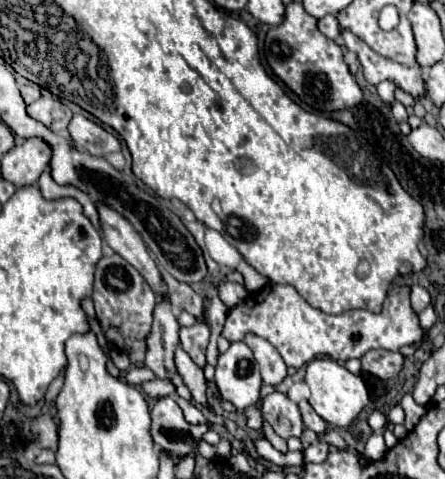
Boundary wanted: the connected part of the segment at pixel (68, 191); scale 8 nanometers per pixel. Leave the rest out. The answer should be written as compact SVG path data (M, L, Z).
M43 173L43 175L39 177L37 185L39 185L39 189L41 189L41 193L43 193L45 199L59 199L59 197L73 197L73 199L77 199L77 201L83 205L85 215L95 223L95 227L99 227L99 217L95 215L95 205L93 205L93 201L87 197L87 193L83 193L81 189L77 189L77 187L73 187L73 185L63 185L63 187L57 185L49 173Z

